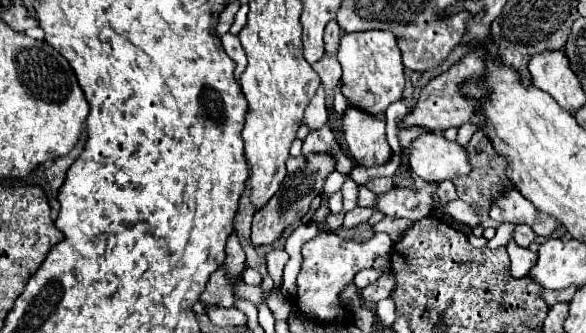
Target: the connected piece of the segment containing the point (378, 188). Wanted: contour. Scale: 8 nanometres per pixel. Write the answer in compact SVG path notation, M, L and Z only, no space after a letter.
M372 178L366 182L366 188L372 190L374 194L384 194L394 188L394 180L392 178Z

